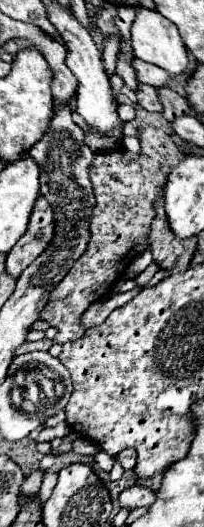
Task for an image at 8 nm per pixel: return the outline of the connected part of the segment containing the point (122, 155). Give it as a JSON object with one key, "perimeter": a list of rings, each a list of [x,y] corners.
{"perimeter":[[[142,127],[138,139],[142,145],[138,155],[118,147],[110,153],[98,153],[94,157],[90,181],[96,193],[96,207],[90,219],[88,249],[74,263],[70,273],[54,287],[50,301],[42,311],[42,319],[60,329],[54,339],[60,345],[76,341],[84,335],[84,327],[80,327],[80,315],[88,309],[90,303],[110,295],[114,281],[120,279],[128,265],[148,249],[150,221],[154,219],[154,199],[158,195],[156,185],[164,185],[168,171],[184,157],[172,139],[160,129]]]}

